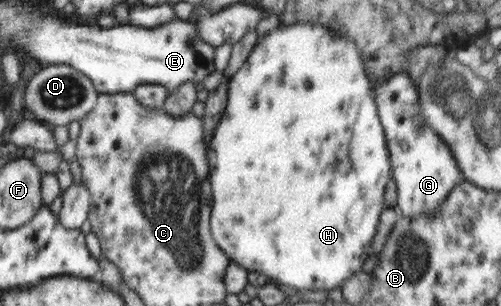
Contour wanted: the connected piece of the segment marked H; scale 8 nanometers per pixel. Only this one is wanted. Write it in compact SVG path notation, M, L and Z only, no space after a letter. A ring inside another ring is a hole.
M279 22L277 27L271 29L267 35L263 35L263 37L257 36L257 41L245 63L233 75L230 75L229 80L227 80L224 112L214 127L213 136L207 140L209 147L208 155L209 159L211 159L211 191L215 191L215 207L211 209L211 235L215 235L215 239L219 239L219 247L223 247L223 251L226 252L227 256L230 256L233 263L237 263L237 265L240 265L247 271L255 270L261 272L261 274L265 274L269 279L275 279L277 283L288 285L297 290L335 289L335 287L341 287L345 283L345 279L349 279L349 277L353 277L353 275L357 275L361 271L363 261L369 257L371 239L375 235L375 219L379 221L379 213L383 209L383 187L387 183L387 177L391 175L390 152L387 151L386 138L383 129L381 129L382 125L379 125L381 119L377 119L377 111L375 111L375 103L373 103L373 95L371 95L371 83L365 77L366 71L363 71L363 65L361 65L361 59L359 59L360 53L357 53L357 49L355 49L356 45L353 45L353 41L347 41L345 37L331 37L327 33L327 30L329 28L315 25L315 23L281 24Z

